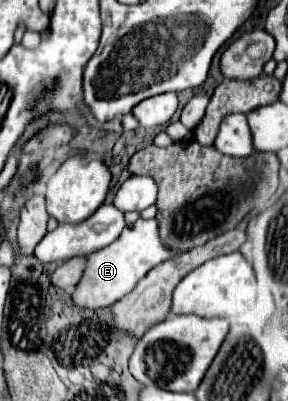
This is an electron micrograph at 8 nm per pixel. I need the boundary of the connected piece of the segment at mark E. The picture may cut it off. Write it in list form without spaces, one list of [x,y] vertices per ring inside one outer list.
[[[139,218],[133,226],[127,226],[121,236],[111,242],[107,248],[101,248],[97,252],[91,252],[87,256],[87,264],[83,270],[83,276],[73,292],[73,302],[79,308],[105,308],[115,304],[119,298],[129,294],[131,288],[159,262],[173,258],[177,252],[167,250],[159,240],[159,226],[157,220],[143,220]]]

